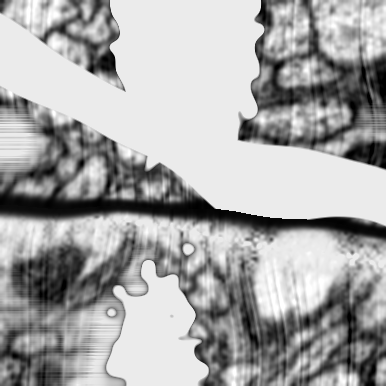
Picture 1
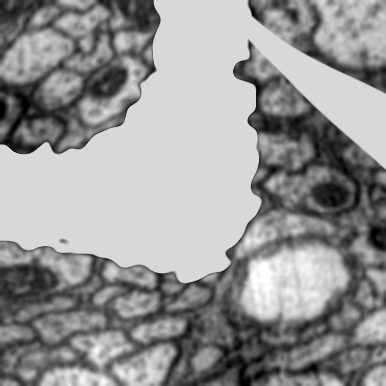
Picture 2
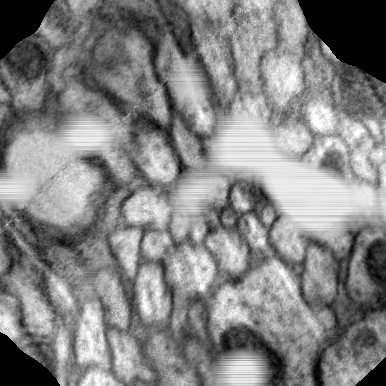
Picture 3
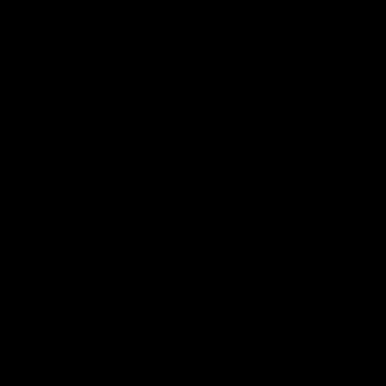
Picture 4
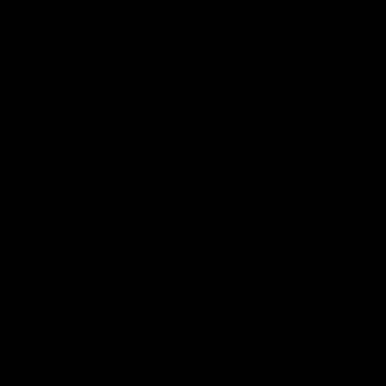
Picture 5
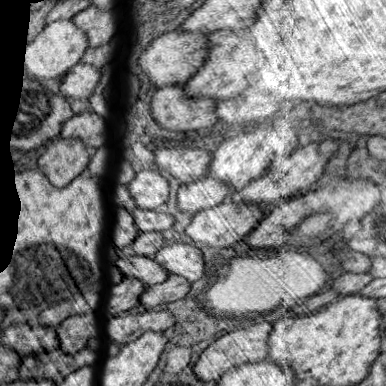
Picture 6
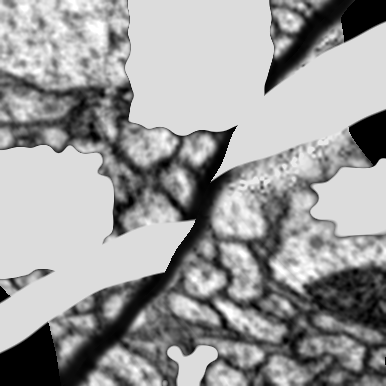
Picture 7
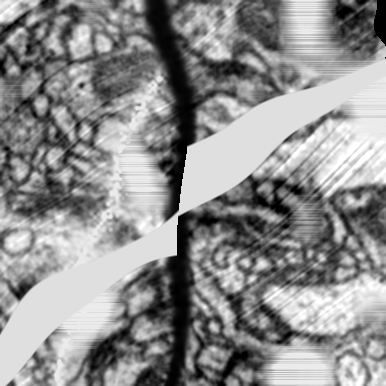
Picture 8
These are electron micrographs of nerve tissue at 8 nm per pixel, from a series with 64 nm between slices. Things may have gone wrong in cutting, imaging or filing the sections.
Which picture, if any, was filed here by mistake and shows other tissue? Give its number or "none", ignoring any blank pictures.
8

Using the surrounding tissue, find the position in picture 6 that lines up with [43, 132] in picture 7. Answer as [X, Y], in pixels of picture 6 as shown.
[335, 144]

